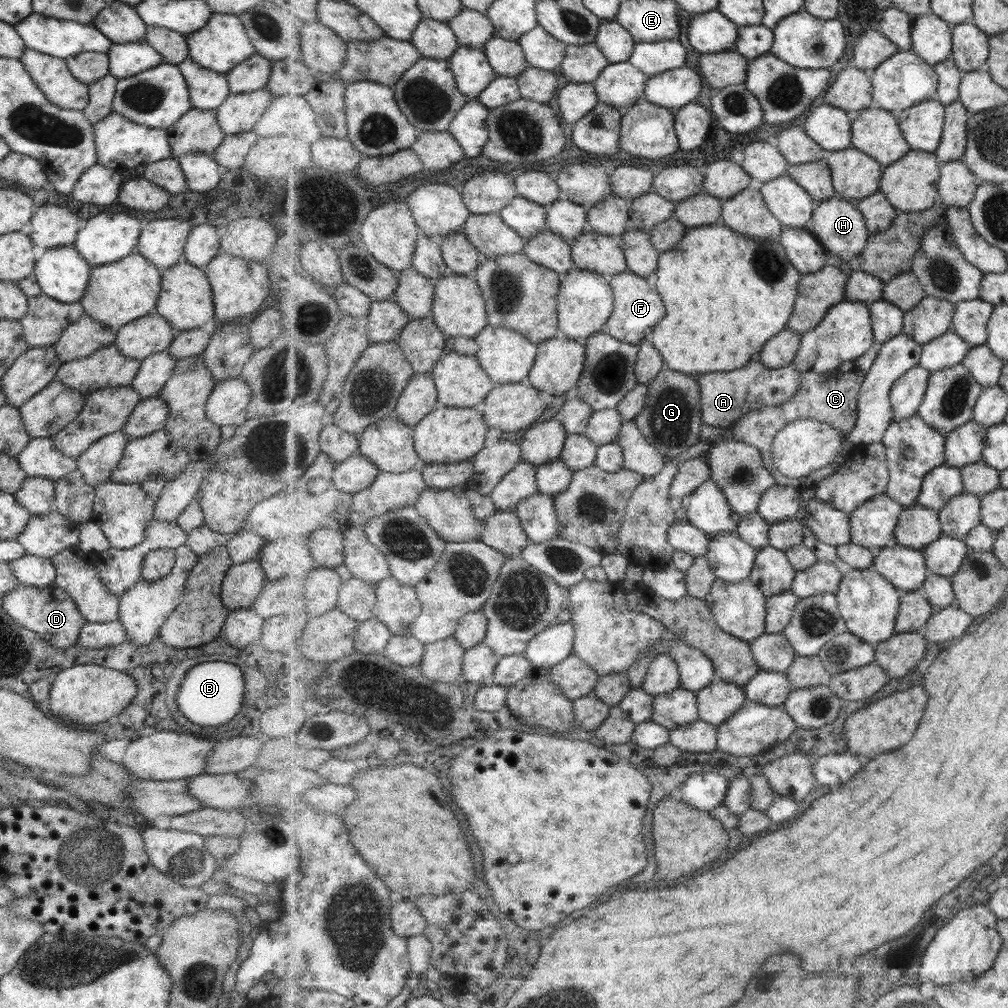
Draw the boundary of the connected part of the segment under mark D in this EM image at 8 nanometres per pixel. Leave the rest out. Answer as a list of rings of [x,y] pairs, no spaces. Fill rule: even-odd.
[[[54,585],[45,588],[17,586],[1,597],[3,610],[22,629],[34,632],[52,648],[67,648],[77,642],[79,629],[86,623],[75,603]]]

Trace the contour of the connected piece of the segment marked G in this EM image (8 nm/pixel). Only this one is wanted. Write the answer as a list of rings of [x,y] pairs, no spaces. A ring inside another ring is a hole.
[[[665,366],[655,381],[649,385],[649,392],[651,397],[648,406],[635,419],[645,439],[668,460],[681,456],[693,445],[699,444],[705,424],[697,377],[670,370]]]

